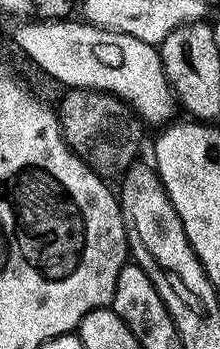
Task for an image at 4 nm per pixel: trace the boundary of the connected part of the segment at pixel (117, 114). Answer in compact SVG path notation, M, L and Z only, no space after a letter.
M70 88L62 98L62 107L57 107L56 114L62 127L62 139L75 154L80 155L91 168L103 176L110 176L113 170L129 167L135 161L138 149L142 146L142 129L144 123L121 98L112 94L104 94L101 90L84 90Z

